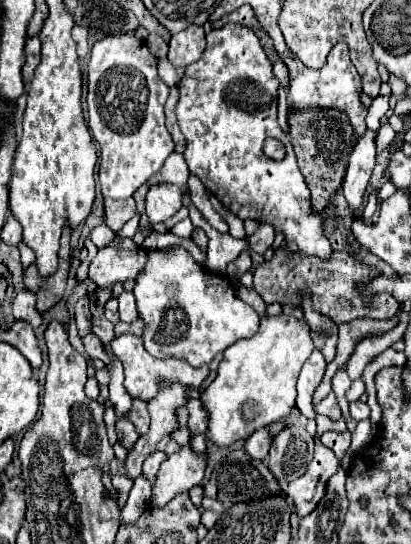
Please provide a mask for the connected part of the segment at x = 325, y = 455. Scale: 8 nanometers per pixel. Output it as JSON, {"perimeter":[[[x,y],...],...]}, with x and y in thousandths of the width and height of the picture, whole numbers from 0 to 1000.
{"perimeter":[[[764,803],[764,844],[754,847],[754,855],[745,858],[745,869],[710,884],[696,899],[696,910],[715,921],[720,928],[720,947],[735,954],[749,943],[764,939],[764,932],[779,925],[779,917],[788,914],[798,881],[822,866],[827,847],[818,844],[818,836],[788,822],[779,814],[779,803]]]}

